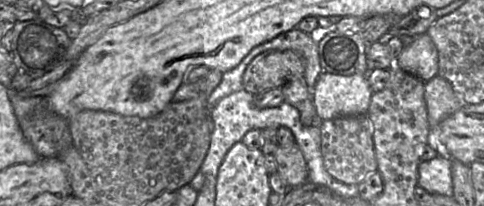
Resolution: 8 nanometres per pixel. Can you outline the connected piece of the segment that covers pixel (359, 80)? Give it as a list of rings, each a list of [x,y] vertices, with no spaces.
[[[323,71],[312,89],[312,101],[322,121],[367,114],[372,95],[367,75],[361,74],[343,76]]]

